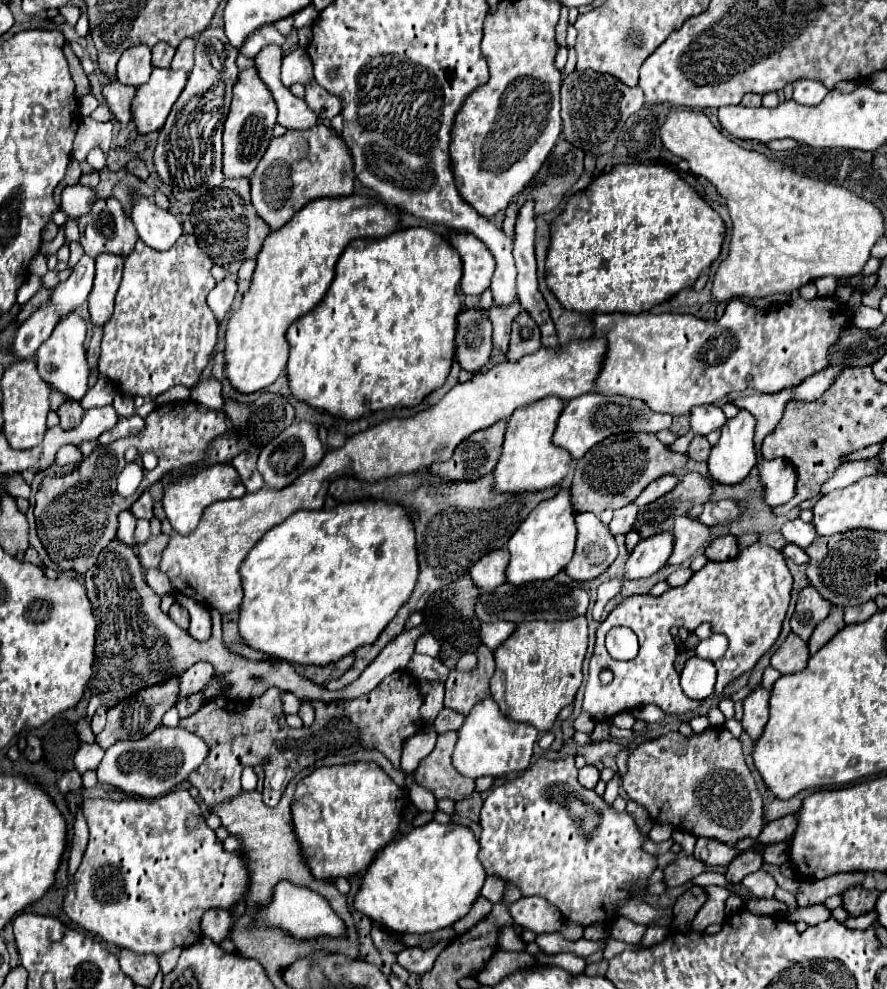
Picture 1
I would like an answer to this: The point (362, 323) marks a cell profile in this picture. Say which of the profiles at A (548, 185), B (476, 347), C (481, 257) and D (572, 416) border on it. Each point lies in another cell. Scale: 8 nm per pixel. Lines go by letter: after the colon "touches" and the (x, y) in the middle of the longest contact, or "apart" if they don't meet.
A: apart
B: touches (456, 332)
C: touches (461, 263)
D: apart

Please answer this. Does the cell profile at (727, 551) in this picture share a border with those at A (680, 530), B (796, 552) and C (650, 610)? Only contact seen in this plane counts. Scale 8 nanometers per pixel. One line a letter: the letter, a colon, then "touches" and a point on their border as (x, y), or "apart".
A: touches (707, 544)
B: apart
C: touches (725, 560)

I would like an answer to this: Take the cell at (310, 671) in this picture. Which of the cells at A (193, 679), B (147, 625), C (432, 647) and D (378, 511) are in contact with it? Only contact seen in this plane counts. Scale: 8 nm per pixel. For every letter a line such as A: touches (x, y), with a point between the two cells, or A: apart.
A: apart
B: touches (304, 677)
C: apart
D: touches (322, 664)

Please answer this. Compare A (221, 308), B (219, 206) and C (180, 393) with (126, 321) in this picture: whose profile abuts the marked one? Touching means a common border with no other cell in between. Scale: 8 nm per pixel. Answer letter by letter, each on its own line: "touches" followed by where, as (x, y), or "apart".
A: touches (209, 306)
B: touches (202, 249)
C: touches (173, 387)

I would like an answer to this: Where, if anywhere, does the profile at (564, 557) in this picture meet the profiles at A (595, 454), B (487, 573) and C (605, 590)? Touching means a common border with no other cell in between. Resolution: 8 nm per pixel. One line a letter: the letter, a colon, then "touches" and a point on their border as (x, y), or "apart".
A: touches (570, 498)
B: touches (507, 564)
C: apart

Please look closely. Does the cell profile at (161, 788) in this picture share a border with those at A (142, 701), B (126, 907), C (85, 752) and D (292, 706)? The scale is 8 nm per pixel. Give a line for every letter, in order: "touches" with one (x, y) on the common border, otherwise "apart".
A: touches (133, 739)
B: touches (153, 798)
C: touches (101, 760)
D: apart

